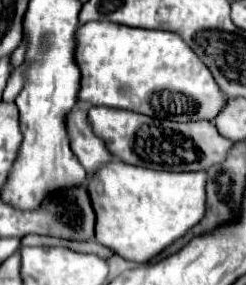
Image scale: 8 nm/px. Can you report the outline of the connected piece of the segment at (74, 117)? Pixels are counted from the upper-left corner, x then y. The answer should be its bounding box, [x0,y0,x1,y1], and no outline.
[66,106,112,174]

